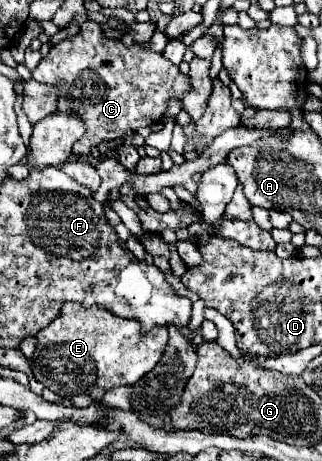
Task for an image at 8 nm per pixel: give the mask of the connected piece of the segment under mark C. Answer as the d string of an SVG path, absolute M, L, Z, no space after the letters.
M94 21L82 23L80 31L74 37L66 37L60 43L52 45L50 53L32 71L32 77L40 83L60 85L58 111L76 111L80 117L84 117L86 133L84 133L84 137L80 137L74 143L76 155L88 155L90 147L98 145L100 141L124 139L124 137L136 133L140 127L156 125L166 115L168 101L170 99L182 99L184 95L188 95L188 87L192 87L190 77L184 75L178 69L178 65L168 61L162 53L144 49L144 45L140 45L140 43L126 47L120 39L106 37L104 29Z

